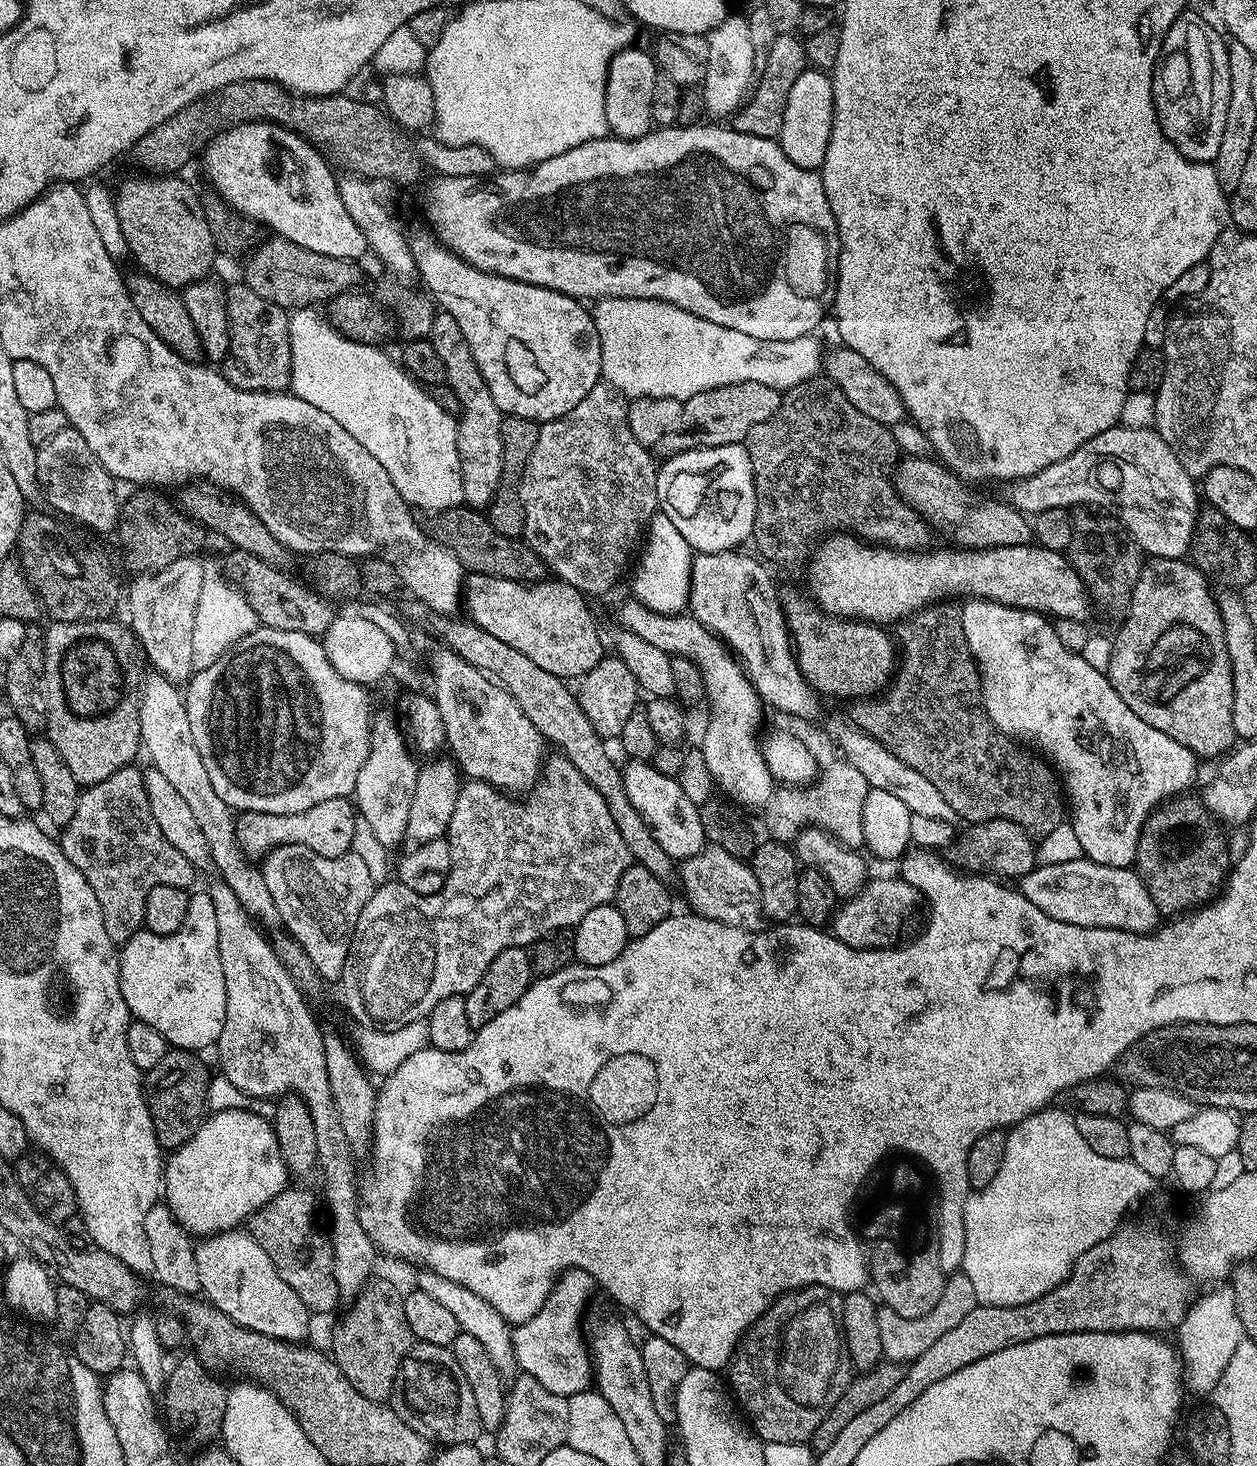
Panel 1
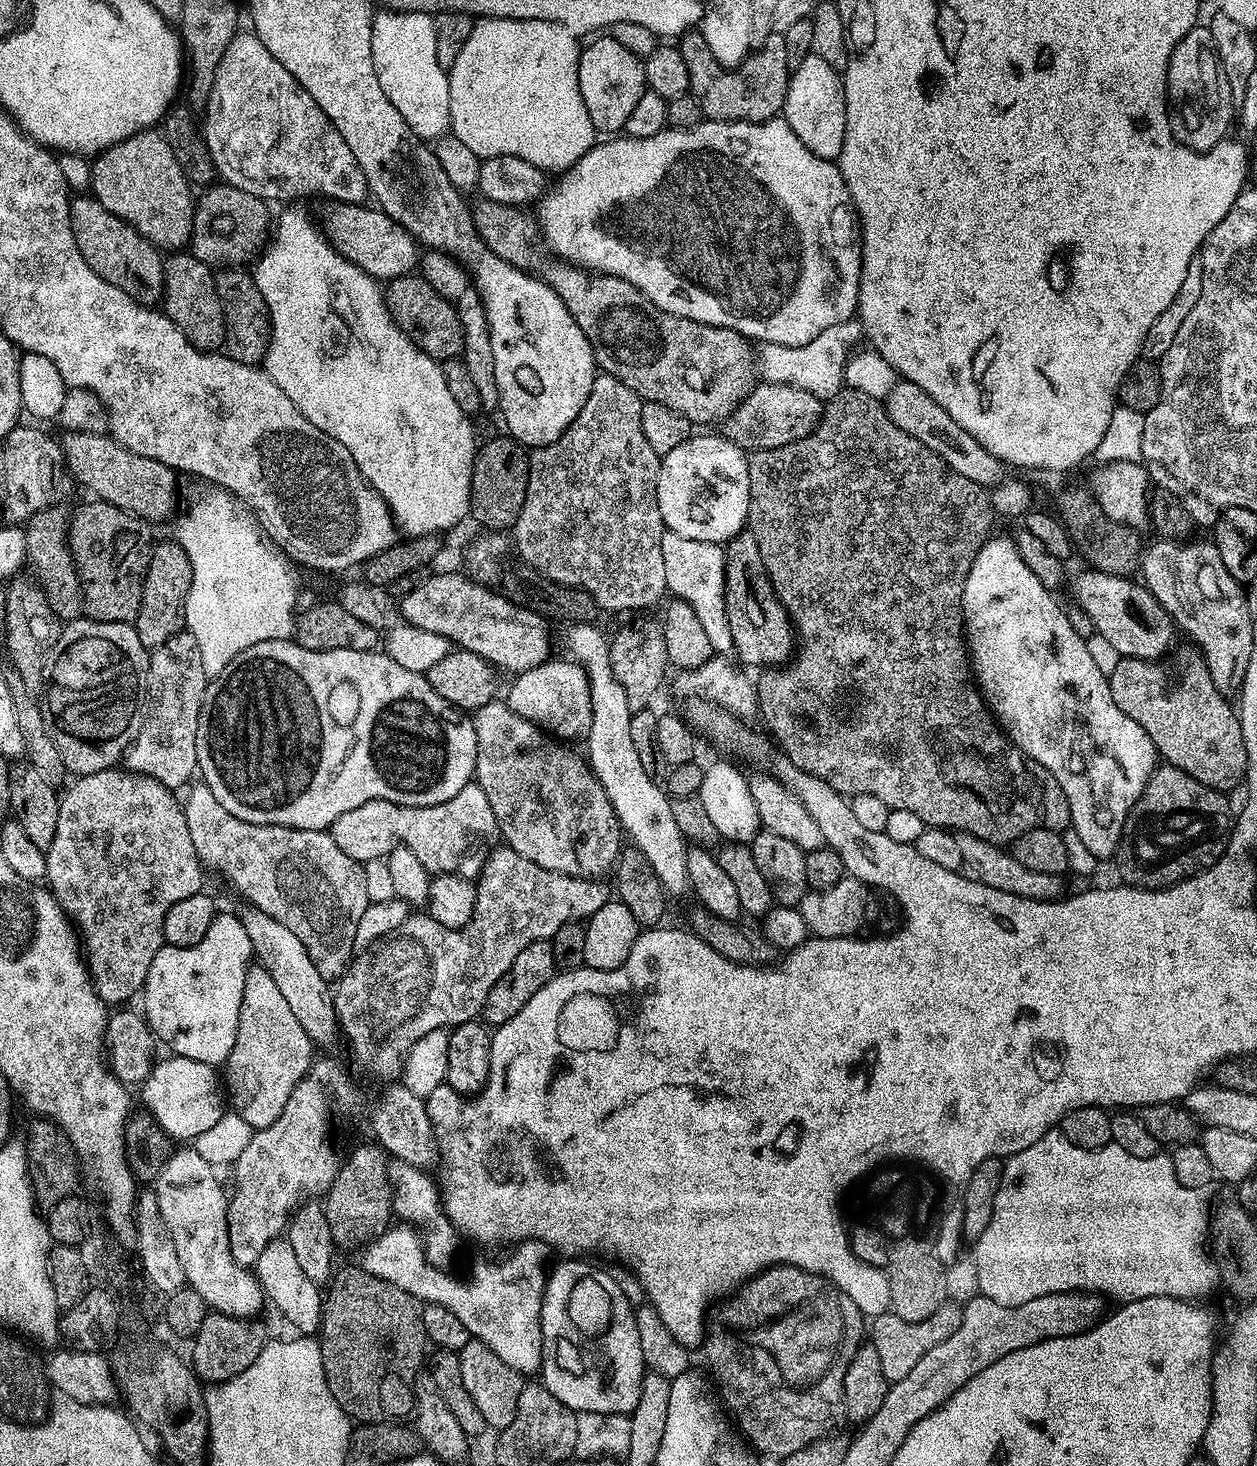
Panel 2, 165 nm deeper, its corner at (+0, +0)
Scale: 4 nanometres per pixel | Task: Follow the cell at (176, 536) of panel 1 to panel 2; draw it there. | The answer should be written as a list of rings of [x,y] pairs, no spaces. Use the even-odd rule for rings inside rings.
[[[157,543],[152,549],[152,557],[146,570],[142,586],[142,602],[134,621],[134,627],[142,646],[149,650],[162,646],[170,637],[181,631],[184,618],[184,603],[188,600],[188,591],[192,581],[190,562],[179,544]]]

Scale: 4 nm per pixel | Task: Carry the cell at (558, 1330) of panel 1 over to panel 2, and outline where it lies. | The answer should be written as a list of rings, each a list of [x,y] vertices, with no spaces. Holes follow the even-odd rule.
[[[411,1223],[394,1224],[385,1227],[363,1245],[364,1257],[358,1260],[359,1267],[398,1286],[398,1290],[406,1290],[406,1294],[424,1304],[446,1306],[446,1310],[451,1310],[462,1321],[462,1326],[466,1326],[469,1337],[490,1346],[506,1366],[521,1376],[528,1378],[531,1372],[532,1375],[539,1373],[542,1358],[540,1307],[546,1273],[550,1268],[548,1244],[541,1240],[522,1240],[512,1250],[516,1252],[501,1260],[478,1261],[472,1268],[468,1285],[466,1281],[451,1276],[448,1270],[428,1261],[421,1233]]]

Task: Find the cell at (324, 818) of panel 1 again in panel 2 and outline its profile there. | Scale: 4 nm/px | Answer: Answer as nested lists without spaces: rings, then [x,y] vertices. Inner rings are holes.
[[[475,782],[462,786],[454,798],[438,802],[438,806],[407,808],[389,800],[362,802],[362,806],[354,806],[354,810],[341,814],[330,831],[342,854],[350,854],[355,860],[363,862],[387,857],[401,844],[417,855],[430,874],[461,876],[470,881],[479,877],[500,836],[494,810],[490,810],[482,786]]]

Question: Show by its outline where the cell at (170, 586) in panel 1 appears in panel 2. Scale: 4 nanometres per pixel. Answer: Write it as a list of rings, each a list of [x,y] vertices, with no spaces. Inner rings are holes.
[[[177,634],[162,646],[151,649],[142,685],[140,729],[126,753],[127,771],[154,778],[173,790],[183,789],[193,779],[192,772],[194,776],[197,771],[198,718],[209,679],[192,636]]]

